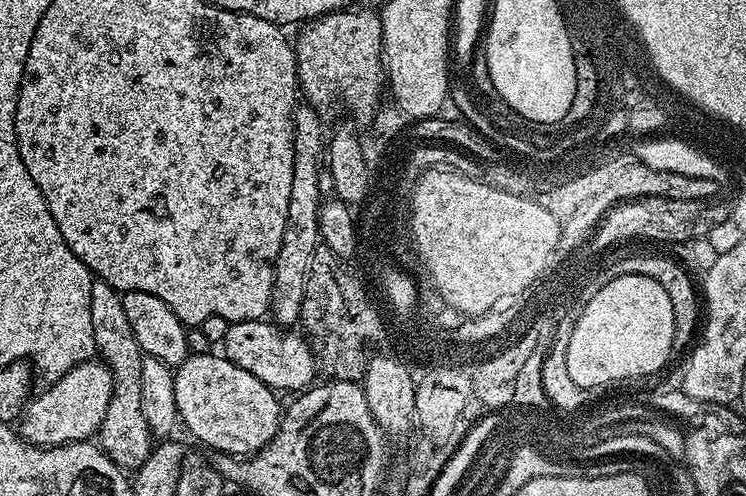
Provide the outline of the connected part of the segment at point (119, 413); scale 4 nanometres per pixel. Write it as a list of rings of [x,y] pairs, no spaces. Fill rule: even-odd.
[[[93,279],[90,286],[90,326],[94,330],[94,342],[98,349],[99,359],[107,366],[112,375],[110,406],[106,406],[106,414],[100,423],[98,444],[99,447],[103,448],[104,454],[109,456],[121,470],[135,470],[142,466],[142,462],[146,462],[146,458],[151,454],[154,447],[154,433],[144,413],[142,390],[140,389],[142,353],[134,338],[134,329],[126,318],[126,310],[122,310],[121,293],[111,288],[104,280]]]

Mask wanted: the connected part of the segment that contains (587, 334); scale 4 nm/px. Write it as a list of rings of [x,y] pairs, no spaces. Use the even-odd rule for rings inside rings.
[[[638,274],[619,276],[602,286],[590,302],[582,307],[582,316],[574,326],[566,350],[566,365],[570,377],[584,390],[600,388],[603,384],[612,384],[615,380],[636,380],[639,376],[652,376],[668,359],[674,356],[674,306],[670,306],[670,297],[654,278]]]

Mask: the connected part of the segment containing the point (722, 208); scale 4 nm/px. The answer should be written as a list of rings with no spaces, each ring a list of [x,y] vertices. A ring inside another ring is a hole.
[[[660,196],[642,197],[637,200],[621,201],[611,211],[605,213],[592,234],[592,245],[606,248],[608,242],[646,238],[653,243],[671,245],[675,239],[690,244],[698,238],[708,236],[710,230],[725,220],[730,206],[725,202],[712,200],[701,202],[688,199],[662,199]]]

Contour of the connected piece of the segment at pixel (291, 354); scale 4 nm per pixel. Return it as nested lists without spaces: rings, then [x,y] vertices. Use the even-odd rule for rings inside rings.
[[[267,319],[237,320],[228,325],[222,354],[234,362],[234,366],[242,366],[242,370],[254,374],[254,378],[261,380],[267,388],[285,388],[291,394],[299,394],[318,376],[316,354],[312,351],[311,343],[303,335],[300,336],[295,336],[292,330],[285,331],[281,325]]]

